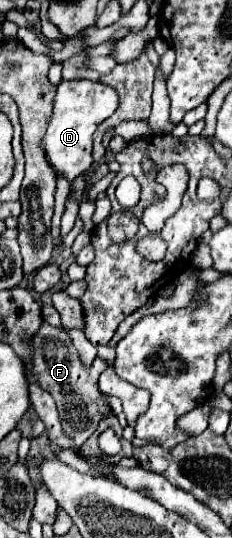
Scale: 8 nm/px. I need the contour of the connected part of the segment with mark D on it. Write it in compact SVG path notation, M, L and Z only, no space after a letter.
M71 80L61 82L57 86L57 94L53 100L53 114L47 124L47 132L43 136L43 152L47 162L51 164L57 176L73 182L77 176L89 172L91 158L91 138L97 126L109 118L117 108L117 92L101 82L91 80Z

